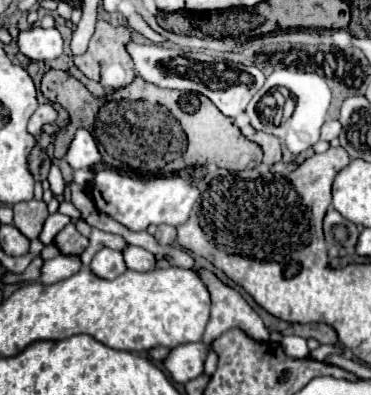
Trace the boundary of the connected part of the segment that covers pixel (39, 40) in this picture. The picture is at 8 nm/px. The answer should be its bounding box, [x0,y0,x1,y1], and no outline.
[16,24,62,62]

